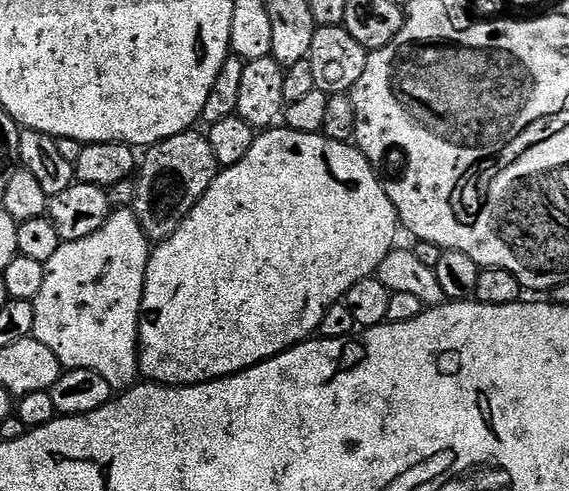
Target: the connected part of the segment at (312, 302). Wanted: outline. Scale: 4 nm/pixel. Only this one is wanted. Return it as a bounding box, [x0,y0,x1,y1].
[138,125,400,387]

